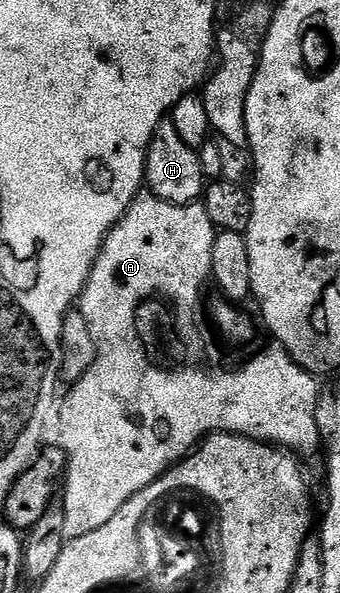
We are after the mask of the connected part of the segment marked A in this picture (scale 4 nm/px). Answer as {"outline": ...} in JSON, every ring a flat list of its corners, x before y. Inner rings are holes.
{"outline":[[141,196,129,205,129,211,109,231,99,256,93,261,89,279,81,290,79,309,83,320,87,320,91,340,95,340,97,358,91,364,91,368,87,368,83,377,68,387,69,395,65,399,64,397,60,399,61,415,57,418,57,426,61,429,59,445,65,451,67,459,63,479,63,499,66,516,65,532,69,538,87,536,87,532,103,528,103,524,107,524,107,520,111,520,111,516,115,516,115,512,119,512,119,508,123,508,123,504,127,504,127,500,135,496,135,492,143,492,147,484,159,480,177,463,188,458,198,443,208,438,210,434,240,434,242,438,253,438,257,442,268,442,270,446,288,448,298,455,313,454,317,446,319,450,322,445,323,439,317,427,318,379,303,369,280,344,272,344,273,346,267,347,266,350,259,351,246,366,241,366,238,370,224,370,221,366,212,366,209,363,209,354,205,351,205,338,201,335,201,293,204,292,205,285,209,286,211,282,211,252,218,233,211,216,207,216,204,205,180,206,152,196]]}

